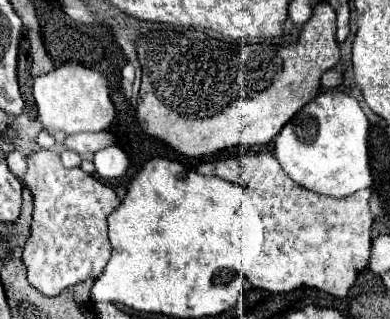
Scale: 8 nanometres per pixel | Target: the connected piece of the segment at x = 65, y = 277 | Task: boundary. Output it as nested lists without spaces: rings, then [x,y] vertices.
[[[37,151],[29,155],[25,185],[35,199],[31,237],[27,239],[23,261],[27,265],[29,283],[47,297],[59,295],[63,289],[85,279],[97,279],[111,255],[107,237],[107,217],[121,203],[115,191],[93,175],[77,169],[65,169],[59,153]]]

